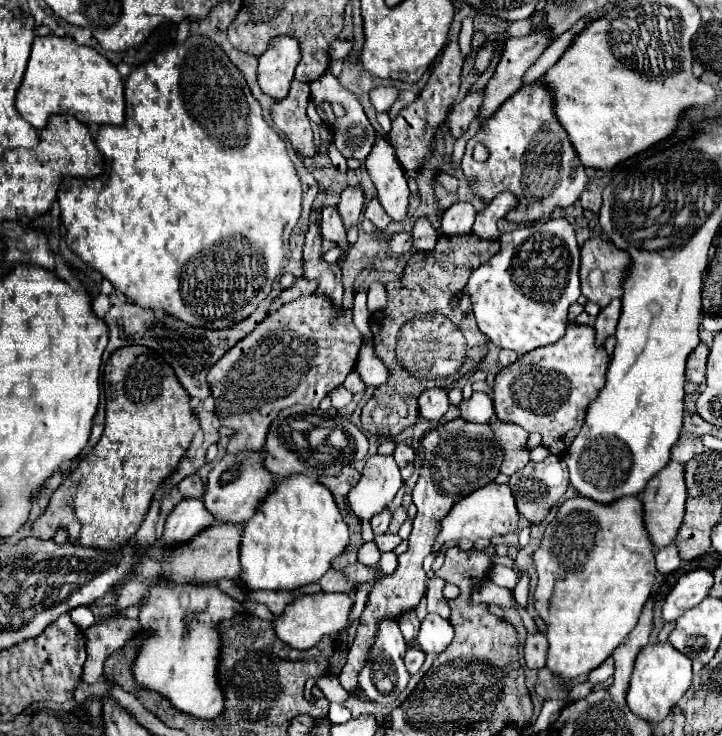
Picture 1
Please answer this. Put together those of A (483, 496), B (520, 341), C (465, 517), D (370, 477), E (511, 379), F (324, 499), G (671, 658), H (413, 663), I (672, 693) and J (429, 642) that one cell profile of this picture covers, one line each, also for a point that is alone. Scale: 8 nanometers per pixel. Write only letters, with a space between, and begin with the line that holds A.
A C
B
D
E
F
G I
H
J

